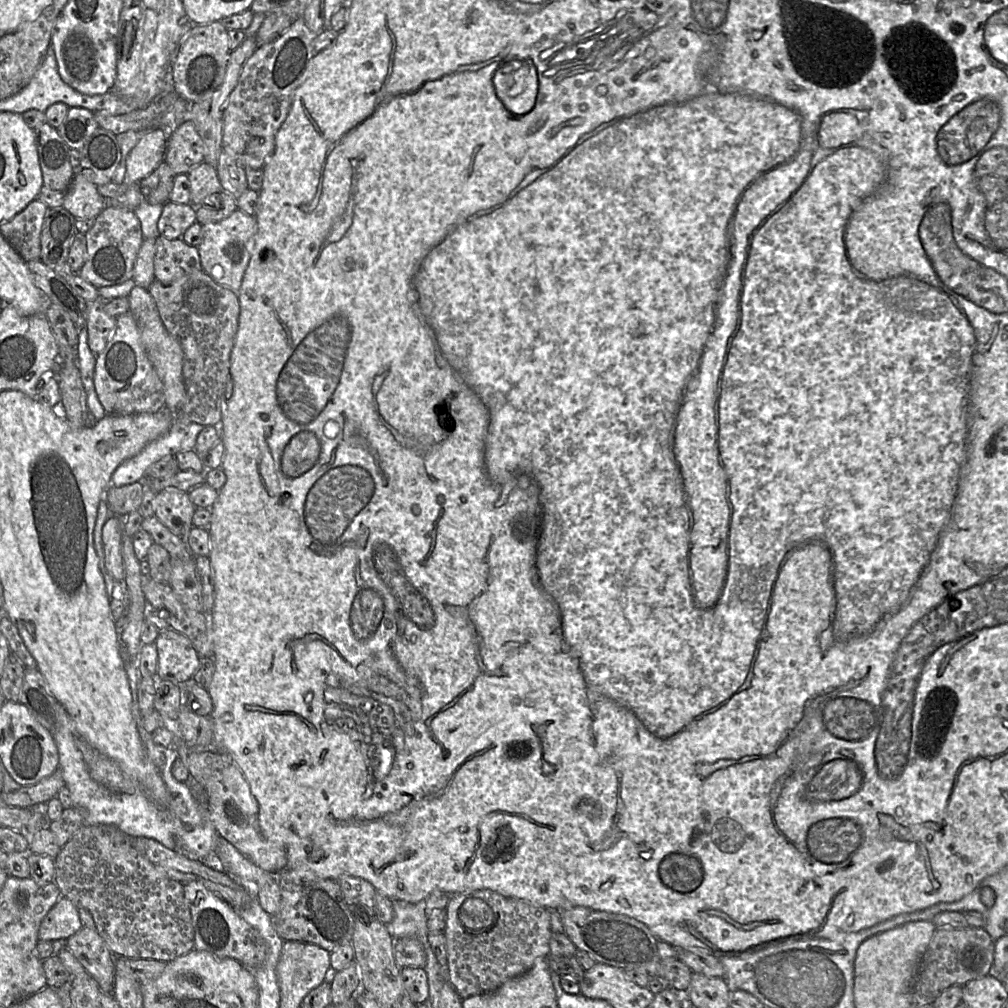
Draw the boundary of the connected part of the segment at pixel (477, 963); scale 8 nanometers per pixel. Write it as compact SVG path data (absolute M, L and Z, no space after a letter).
M488 889L451 894L446 906L444 930L449 981L462 999L493 991L506 981L527 972L538 960L548 956L552 933L549 910L544 907Z

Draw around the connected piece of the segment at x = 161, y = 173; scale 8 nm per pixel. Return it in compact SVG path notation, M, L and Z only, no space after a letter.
M163 161L149 176L139 182L141 193L149 204L165 205L170 198L176 174Z

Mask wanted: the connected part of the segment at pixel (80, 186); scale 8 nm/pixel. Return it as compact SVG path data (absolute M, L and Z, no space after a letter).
M75 174L64 193L62 207L76 219L95 219L108 205L108 199L99 194L97 186L83 174Z

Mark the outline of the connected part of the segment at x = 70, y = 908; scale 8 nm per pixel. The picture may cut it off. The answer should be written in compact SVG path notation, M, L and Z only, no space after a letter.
M61 897L47 913L38 931L39 940L55 941L68 939L82 928L76 905L66 897Z

